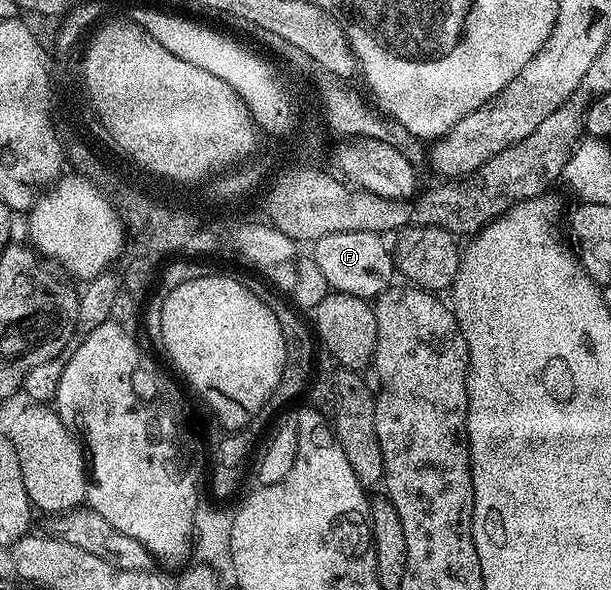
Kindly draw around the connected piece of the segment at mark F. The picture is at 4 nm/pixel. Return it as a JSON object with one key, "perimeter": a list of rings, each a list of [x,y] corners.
{"perimeter":[[[376,231],[331,233],[312,244],[311,257],[315,265],[319,265],[323,277],[327,277],[332,290],[351,293],[360,299],[373,301],[377,296],[389,290],[395,279],[393,256],[387,243],[385,247],[381,239],[384,238]]]}

